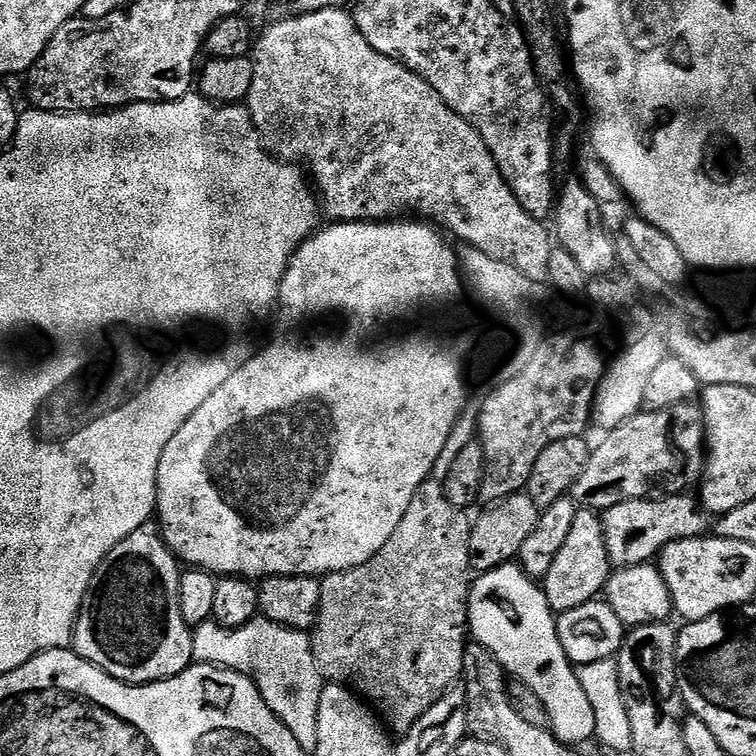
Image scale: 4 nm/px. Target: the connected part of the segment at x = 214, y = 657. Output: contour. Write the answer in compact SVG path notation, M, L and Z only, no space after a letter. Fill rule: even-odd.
M257 618L240 628L224 628L209 622L195 629L192 637L192 659L197 664L214 664L218 668L232 668L256 681L262 698L276 717L298 738L305 754L315 753L318 746L318 702L322 677L314 662L309 633L284 628L273 620Z

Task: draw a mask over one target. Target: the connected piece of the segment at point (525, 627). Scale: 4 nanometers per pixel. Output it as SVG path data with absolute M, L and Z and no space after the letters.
M519 563L503 564L475 577L468 593L468 626L475 643L488 649L509 677L526 683L542 698L549 715L550 731L556 739L569 746L580 746L583 740L591 741L595 737L594 706L582 688L577 669L568 660L566 650L562 650L560 635L556 632L556 616L548 604L543 587Z

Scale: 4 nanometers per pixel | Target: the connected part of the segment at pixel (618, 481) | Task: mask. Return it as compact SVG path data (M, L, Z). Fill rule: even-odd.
M642 410L622 426L611 429L600 445L592 448L586 470L578 478L570 493L581 509L602 514L618 502L642 500L653 495L655 488L671 480L684 480L688 464L696 456L696 447L706 436L704 417L699 411L647 412Z

